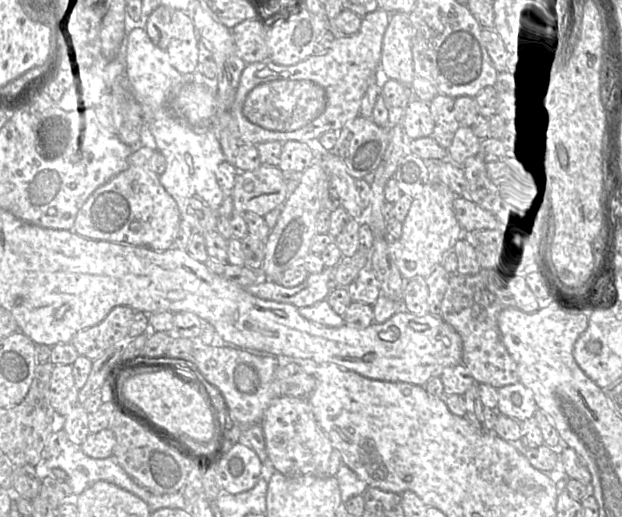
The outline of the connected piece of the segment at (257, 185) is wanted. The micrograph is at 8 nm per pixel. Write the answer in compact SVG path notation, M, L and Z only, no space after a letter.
M261 165L253 171L239 172L233 189L230 192L234 211L265 216L273 210L280 210L299 182L300 176L289 176L287 185L285 173L278 167L269 165Z

